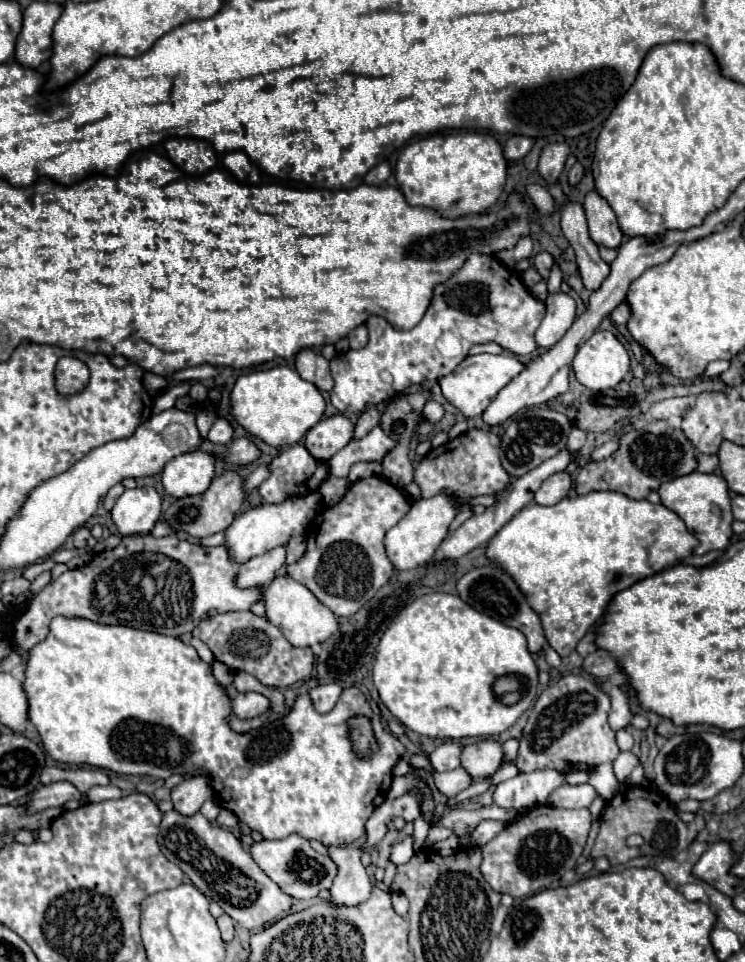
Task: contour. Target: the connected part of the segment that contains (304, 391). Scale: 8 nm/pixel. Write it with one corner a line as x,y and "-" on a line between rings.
288,367
240,375
230,391
230,413
236,423
272,447
296,445
306,431
322,419
324,407
324,397
316,385
300,379
300,375

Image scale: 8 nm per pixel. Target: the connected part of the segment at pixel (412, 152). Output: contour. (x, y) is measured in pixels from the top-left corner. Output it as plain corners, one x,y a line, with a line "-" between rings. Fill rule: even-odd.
486,133
428,135
404,147
394,175
410,205
436,209
444,217
478,215
504,191
506,159
500,143

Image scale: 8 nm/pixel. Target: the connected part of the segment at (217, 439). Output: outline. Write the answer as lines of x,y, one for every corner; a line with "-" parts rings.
216,419
216,423
212,425
208,437
206,437
210,443
216,443
216,445
228,445
232,441
232,427
226,419

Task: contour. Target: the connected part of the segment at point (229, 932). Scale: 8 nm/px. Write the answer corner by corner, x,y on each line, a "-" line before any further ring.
222,915
222,917
218,919
218,929
220,929
220,933
222,933
222,941
224,941
224,943
230,943
232,937
234,937
234,921
232,921
228,915

